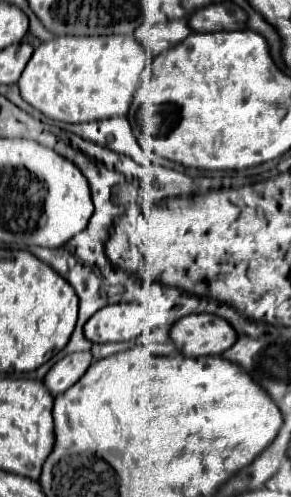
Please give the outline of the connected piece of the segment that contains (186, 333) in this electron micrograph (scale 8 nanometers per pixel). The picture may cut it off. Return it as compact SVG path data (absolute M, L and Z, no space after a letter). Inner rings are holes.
M197 313L181 317L171 327L171 341L185 353L185 357L221 355L237 341L237 333L233 325L221 317Z

